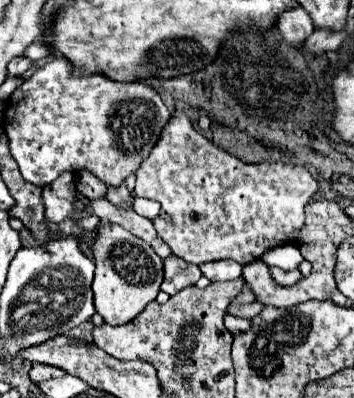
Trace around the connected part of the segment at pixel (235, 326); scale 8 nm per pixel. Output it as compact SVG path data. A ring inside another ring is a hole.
M226 314L224 317L224 325L228 331L235 334L249 330L251 328L251 320Z

